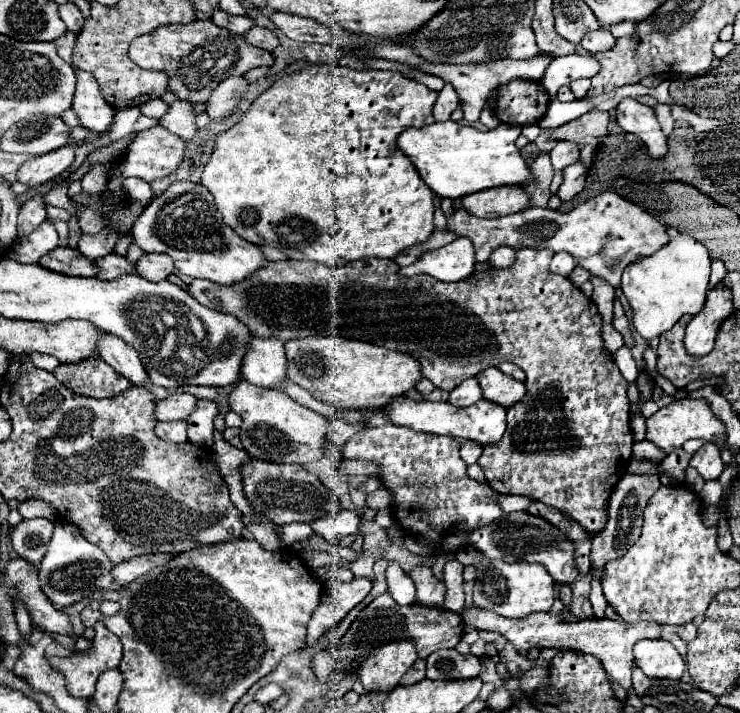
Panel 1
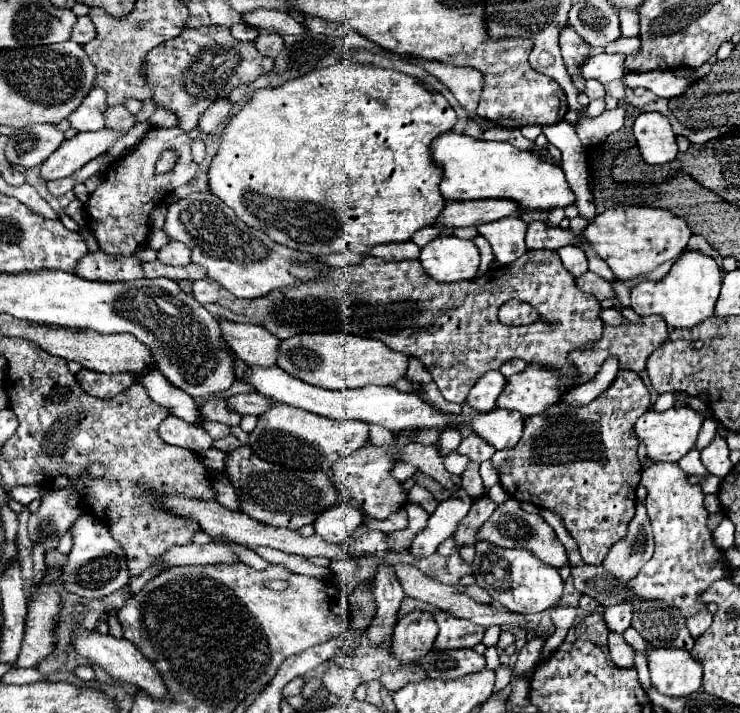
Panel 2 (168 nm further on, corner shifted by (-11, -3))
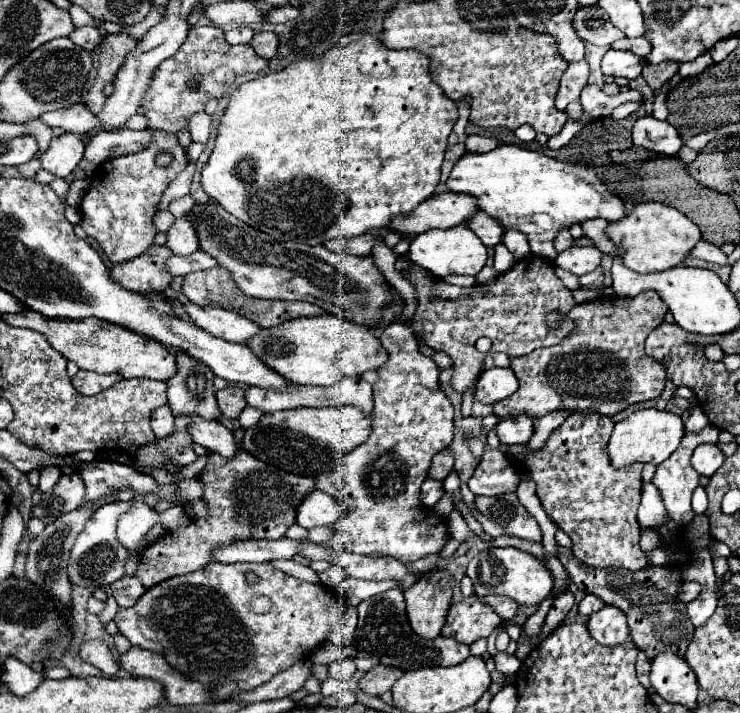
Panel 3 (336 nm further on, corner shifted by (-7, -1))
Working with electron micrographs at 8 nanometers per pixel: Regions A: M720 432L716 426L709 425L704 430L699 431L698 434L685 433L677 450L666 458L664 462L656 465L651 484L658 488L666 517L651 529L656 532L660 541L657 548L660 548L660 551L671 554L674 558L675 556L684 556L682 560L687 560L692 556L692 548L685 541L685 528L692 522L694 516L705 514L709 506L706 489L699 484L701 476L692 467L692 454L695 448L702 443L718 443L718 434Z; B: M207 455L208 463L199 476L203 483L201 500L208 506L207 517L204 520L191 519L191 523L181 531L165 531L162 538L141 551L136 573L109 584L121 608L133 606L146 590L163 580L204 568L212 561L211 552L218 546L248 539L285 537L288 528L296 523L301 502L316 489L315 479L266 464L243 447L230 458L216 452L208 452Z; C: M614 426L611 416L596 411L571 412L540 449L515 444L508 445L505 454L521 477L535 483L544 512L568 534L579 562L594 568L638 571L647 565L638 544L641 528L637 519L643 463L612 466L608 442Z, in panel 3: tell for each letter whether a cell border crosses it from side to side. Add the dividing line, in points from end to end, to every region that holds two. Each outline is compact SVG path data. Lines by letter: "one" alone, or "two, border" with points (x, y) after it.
A: two, border (699, 484), (691, 494), (690, 502), (691, 509), (697, 514)
B: one
C: one

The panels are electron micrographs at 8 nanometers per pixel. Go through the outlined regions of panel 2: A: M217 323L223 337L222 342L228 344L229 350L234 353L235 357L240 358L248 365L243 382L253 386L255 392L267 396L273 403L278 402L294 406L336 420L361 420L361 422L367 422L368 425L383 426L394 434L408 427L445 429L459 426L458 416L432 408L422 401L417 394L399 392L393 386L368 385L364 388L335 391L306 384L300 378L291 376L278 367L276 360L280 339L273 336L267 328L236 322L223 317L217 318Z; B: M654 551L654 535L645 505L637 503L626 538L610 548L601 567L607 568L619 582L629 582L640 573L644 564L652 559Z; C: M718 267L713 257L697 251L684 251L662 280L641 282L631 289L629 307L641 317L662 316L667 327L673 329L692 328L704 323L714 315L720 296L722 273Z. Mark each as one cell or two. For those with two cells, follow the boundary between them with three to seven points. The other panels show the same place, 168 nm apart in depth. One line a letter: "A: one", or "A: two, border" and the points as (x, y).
A: two, border (248, 365), (254, 364), (265, 367), (276, 365)
B: one
C: one

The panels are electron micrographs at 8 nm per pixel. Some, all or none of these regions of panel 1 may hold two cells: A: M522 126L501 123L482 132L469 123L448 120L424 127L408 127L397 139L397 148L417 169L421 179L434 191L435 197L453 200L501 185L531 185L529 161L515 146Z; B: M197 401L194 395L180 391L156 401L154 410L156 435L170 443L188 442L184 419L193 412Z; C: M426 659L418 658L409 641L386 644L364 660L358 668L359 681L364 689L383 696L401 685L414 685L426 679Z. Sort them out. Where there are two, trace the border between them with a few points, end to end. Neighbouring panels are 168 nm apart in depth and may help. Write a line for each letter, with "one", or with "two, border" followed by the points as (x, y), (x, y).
A: one
B: two, border (183, 420), (175, 419), (156, 422)
C: two, border (418, 658), (401, 677), (400, 683)

